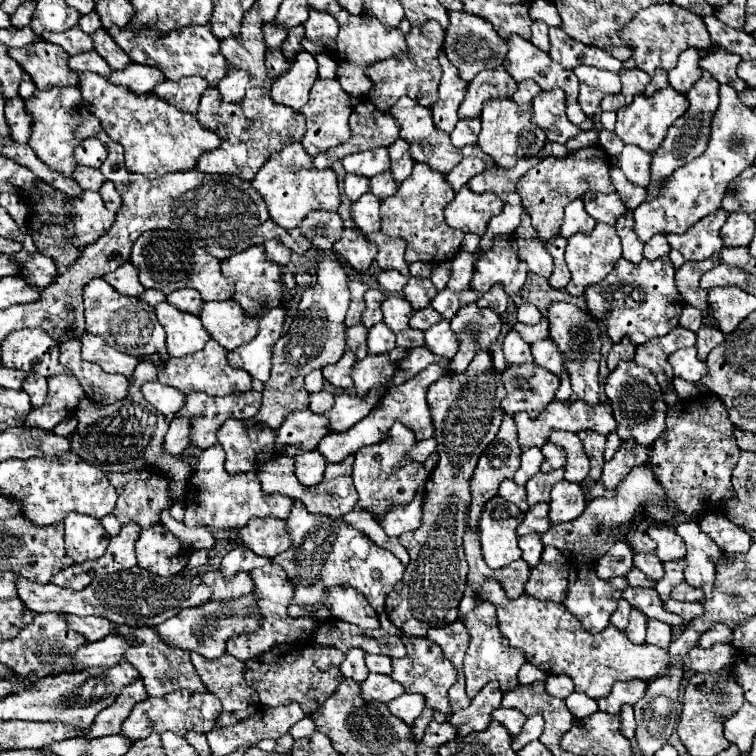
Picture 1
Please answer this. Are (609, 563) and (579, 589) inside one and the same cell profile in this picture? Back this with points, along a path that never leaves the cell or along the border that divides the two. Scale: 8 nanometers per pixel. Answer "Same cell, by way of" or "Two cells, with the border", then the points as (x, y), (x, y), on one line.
Two cells, with the border (594, 565), (596, 576), (598, 578), (601, 578), (602, 580), (611, 580), (612, 578), (617, 578), (620, 576), (626, 577)

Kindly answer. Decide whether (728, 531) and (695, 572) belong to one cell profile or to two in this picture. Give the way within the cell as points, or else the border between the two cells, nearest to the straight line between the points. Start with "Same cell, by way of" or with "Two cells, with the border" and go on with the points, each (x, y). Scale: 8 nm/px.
Two cells, with the border (698, 519), (700, 528), (718, 544), (723, 553)

